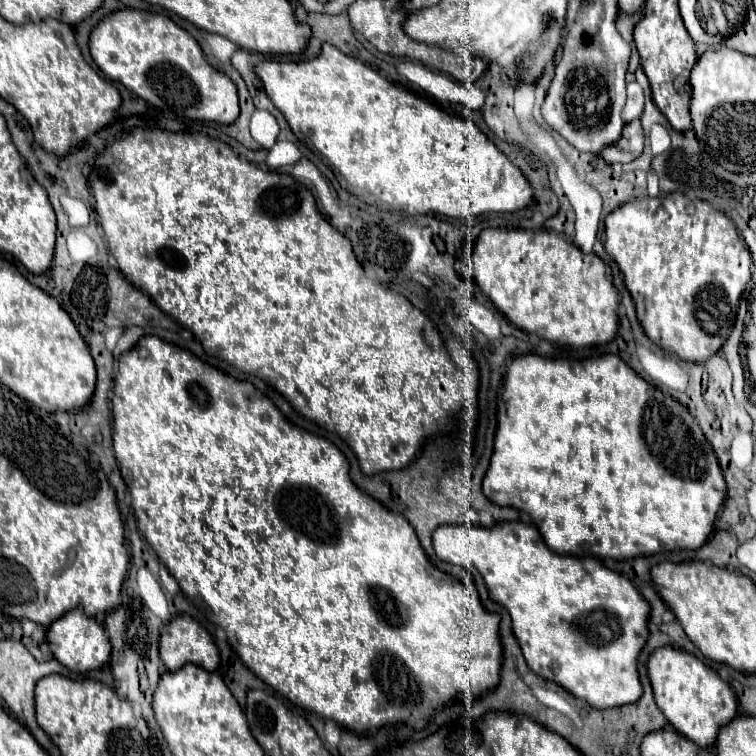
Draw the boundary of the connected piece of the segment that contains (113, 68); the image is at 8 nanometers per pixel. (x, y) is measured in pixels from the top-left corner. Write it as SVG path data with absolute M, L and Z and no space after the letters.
M132 8L116 10L92 30L90 54L110 80L122 82L128 90L158 108L220 124L232 124L240 114L236 84L208 62L192 34L164 14Z

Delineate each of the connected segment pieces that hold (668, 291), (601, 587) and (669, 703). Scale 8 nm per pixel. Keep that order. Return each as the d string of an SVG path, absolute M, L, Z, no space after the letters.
M674 192L658 198L632 200L610 212L606 224L606 252L616 260L630 290L638 320L646 336L666 352L678 354L686 362L706 362L716 354L732 332L738 312L738 300L750 280L752 256L740 238L734 222L720 210L710 208L704 200L694 200L694 210L688 210L688 198Z
M498 522L490 528L440 526L434 532L434 550L446 562L464 566L466 558L478 568L492 600L500 602L510 612L514 636L534 674L554 680L594 708L634 704L642 696L638 656L650 634L650 604L626 576L606 568L598 558L574 558L552 552L544 544L540 530L524 522Z
M662 646L656 648L648 660L648 674L654 690L654 698L668 722L700 748L710 748L716 742L722 724L728 724L738 714L736 694L728 682L724 682L716 670L706 666L694 654Z

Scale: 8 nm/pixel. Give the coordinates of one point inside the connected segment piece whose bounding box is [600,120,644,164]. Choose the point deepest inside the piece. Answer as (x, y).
(629, 147)

